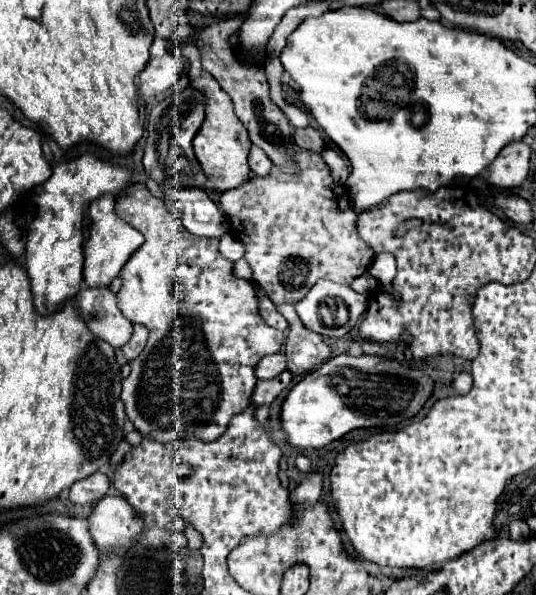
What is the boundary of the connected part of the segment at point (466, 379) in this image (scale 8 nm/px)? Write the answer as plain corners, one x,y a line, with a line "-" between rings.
461,372
455,380
453,380
453,388
459,392
459,394
467,394
471,390
471,384
473,384
473,378
469,372

